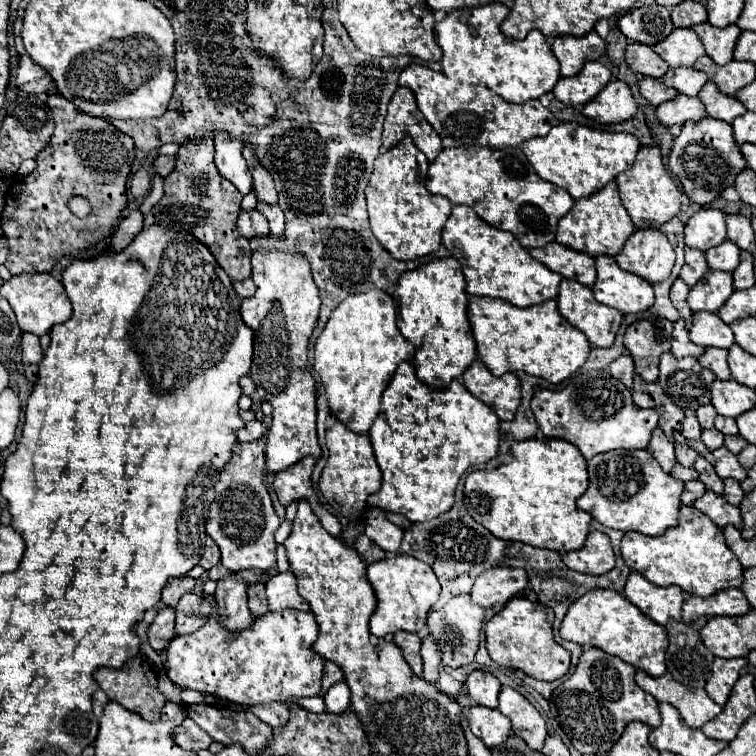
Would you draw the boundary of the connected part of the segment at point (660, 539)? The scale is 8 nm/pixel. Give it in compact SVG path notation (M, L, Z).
M694 506L680 508L680 522L668 528L660 536L644 536L638 532L626 532L620 542L620 554L630 570L646 576L656 586L676 584L682 592L692 596L712 596L724 588L740 588L744 580L744 568L738 558L728 550L722 530L712 524Z

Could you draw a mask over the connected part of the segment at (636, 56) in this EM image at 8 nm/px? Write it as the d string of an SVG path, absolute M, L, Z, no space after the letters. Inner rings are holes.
M632 42L626 48L626 64L632 72L650 76L650 78L662 78L668 72L666 62L646 44Z

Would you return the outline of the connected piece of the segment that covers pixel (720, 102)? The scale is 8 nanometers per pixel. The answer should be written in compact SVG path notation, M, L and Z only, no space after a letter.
M706 82L704 88L698 92L698 98L700 102L704 104L706 108L706 114L710 118L718 118L718 120L724 120L724 122L732 122L736 116L742 116L746 112L744 104L738 102L736 98L732 96L726 96L726 94L720 94L716 90L716 86L712 82Z

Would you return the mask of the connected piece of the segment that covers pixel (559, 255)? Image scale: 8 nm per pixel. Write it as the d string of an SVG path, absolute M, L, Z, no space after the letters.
M550 242L544 248L530 248L528 252L532 254L532 258L536 258L544 266L548 266L552 272L558 272L562 278L572 278L588 288L596 280L594 258L574 252L558 242Z

